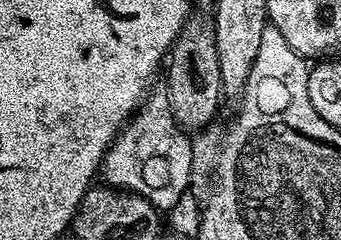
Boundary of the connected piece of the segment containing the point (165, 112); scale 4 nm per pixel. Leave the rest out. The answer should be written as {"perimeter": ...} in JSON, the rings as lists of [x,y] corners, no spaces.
{"perimeter":[[[163,88],[155,89],[145,96],[139,109],[128,118],[124,128],[116,134],[115,141],[108,146],[102,162],[102,181],[113,189],[123,189],[145,197],[158,211],[165,211],[174,208],[188,189],[188,180],[192,177],[192,145],[188,142],[189,134],[174,119],[167,92]]]}

